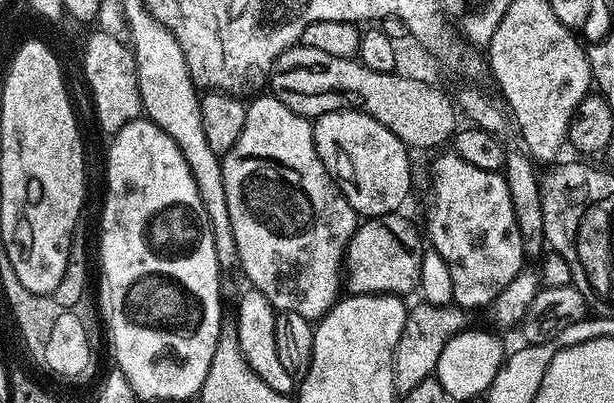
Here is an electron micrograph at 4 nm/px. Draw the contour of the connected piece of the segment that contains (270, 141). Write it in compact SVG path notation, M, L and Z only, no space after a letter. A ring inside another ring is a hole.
M273 94L255 95L246 104L244 130L240 130L232 150L221 157L221 165L240 272L250 279L249 287L260 290L278 312L300 314L311 322L321 320L340 299L338 287L344 284L346 248L360 225L360 217L328 174L314 145L311 121L288 110Z

